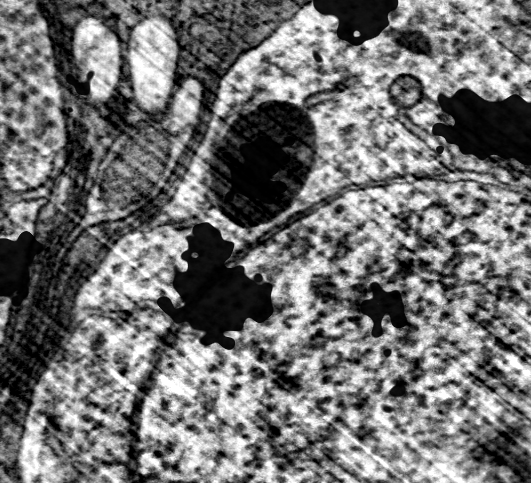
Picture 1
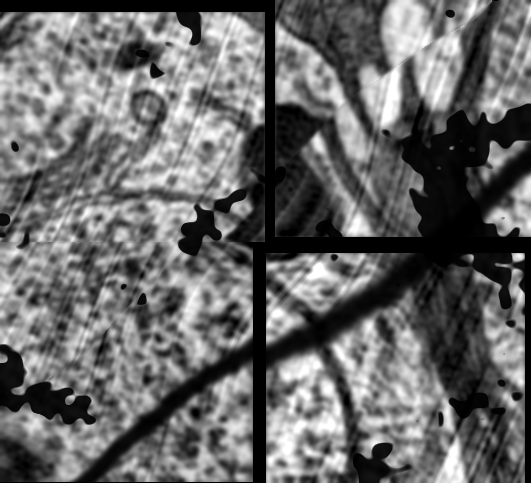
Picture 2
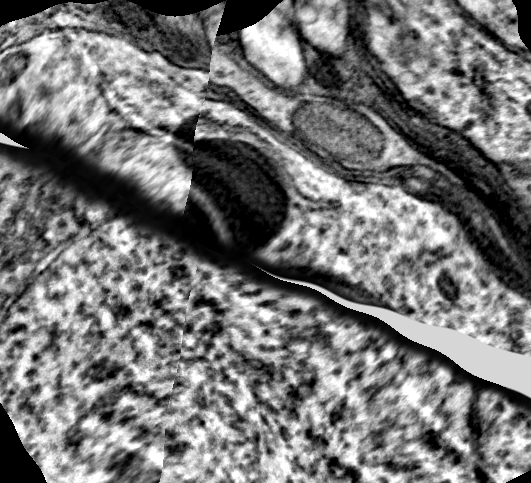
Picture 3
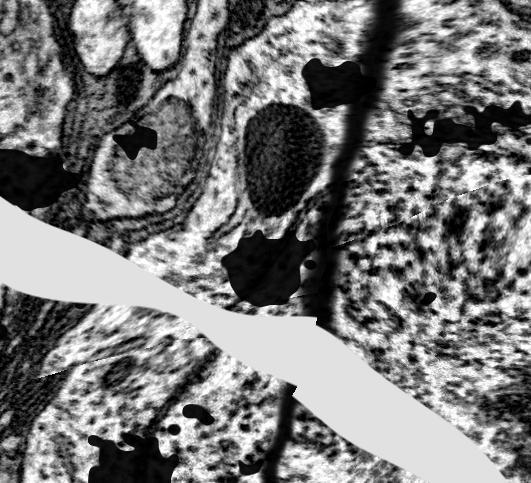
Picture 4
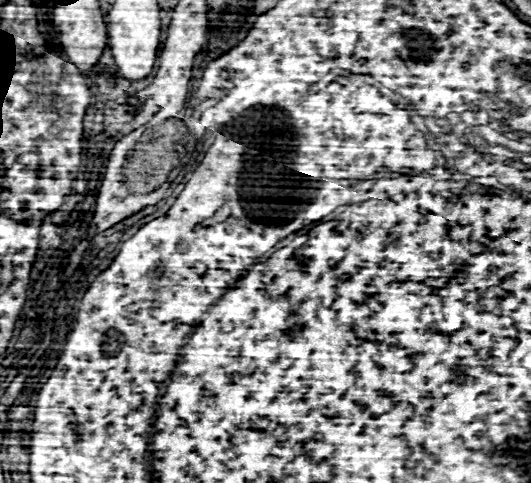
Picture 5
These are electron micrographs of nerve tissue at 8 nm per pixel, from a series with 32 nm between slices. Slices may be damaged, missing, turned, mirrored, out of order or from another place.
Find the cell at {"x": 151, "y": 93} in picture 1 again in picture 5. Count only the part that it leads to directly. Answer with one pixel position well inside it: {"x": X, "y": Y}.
{"x": 134, "y": 22}

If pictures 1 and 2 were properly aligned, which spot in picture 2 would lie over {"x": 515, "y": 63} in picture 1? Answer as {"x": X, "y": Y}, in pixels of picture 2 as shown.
{"x": 34, "y": 73}

